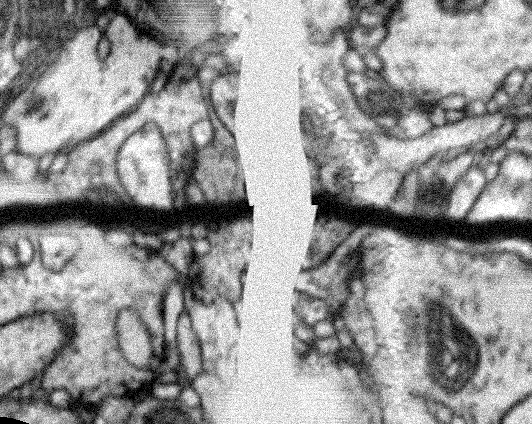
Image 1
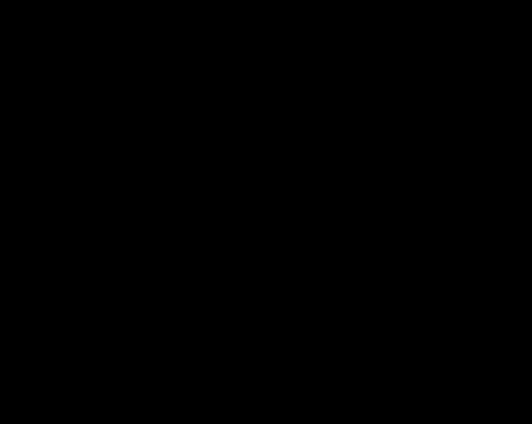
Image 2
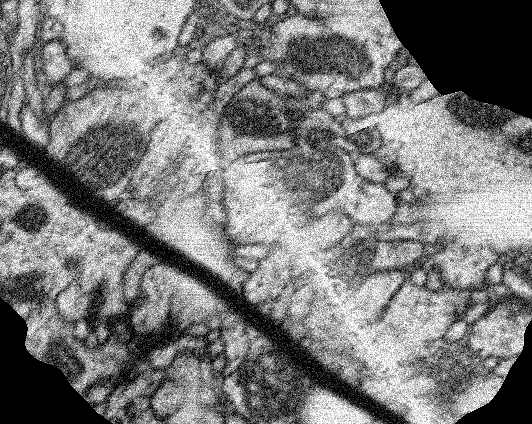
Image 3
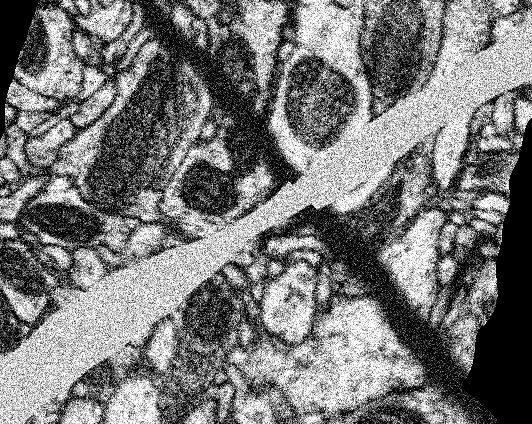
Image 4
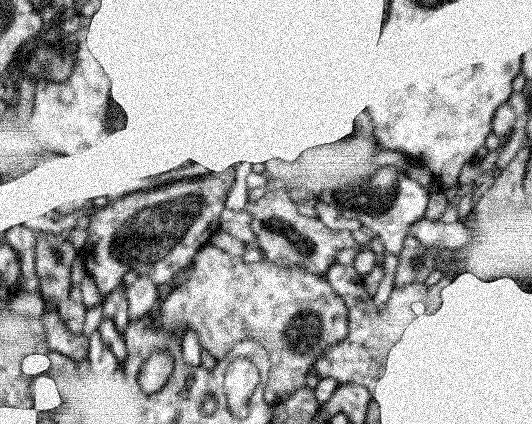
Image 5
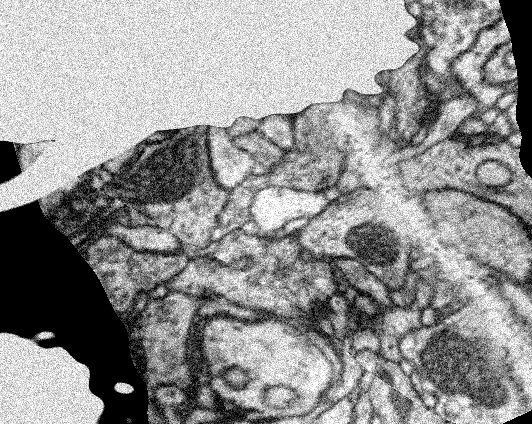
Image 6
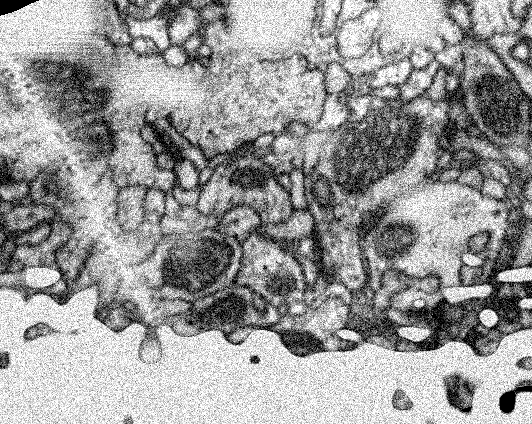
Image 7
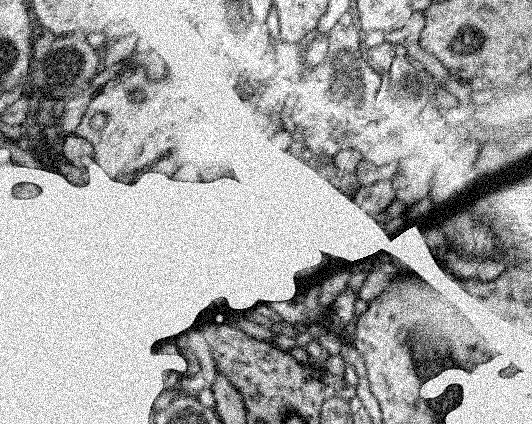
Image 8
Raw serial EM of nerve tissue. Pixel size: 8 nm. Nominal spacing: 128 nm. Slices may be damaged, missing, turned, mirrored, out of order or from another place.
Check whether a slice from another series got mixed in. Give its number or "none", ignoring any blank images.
none

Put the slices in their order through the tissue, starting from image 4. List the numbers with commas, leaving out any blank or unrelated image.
4, 5, 7, 3, 1, 8, 6

